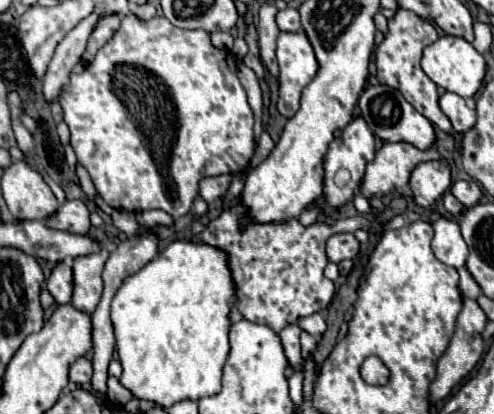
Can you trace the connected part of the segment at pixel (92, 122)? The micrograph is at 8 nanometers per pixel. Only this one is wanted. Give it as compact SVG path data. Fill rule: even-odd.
M127 14L121 18L121 28L117 34L95 54L95 60L85 66L81 74L71 74L69 86L61 94L61 108L65 114L65 122L71 130L71 146L75 150L77 162L89 172L99 196L113 208L123 208L131 212L161 208L173 218L181 218L189 212L193 198L197 196L199 178L205 176L219 176L219 174L237 174L249 162L255 152L253 142L253 112L247 104L245 88L237 78L237 64L235 56L229 50L219 50L211 42L211 34L207 30L185 30L173 26L165 16L155 16L151 20L141 20L135 14Z

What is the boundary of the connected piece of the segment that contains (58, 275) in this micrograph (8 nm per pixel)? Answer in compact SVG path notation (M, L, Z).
M59 262L47 280L47 290L57 304L71 302L73 296L73 272L69 262Z

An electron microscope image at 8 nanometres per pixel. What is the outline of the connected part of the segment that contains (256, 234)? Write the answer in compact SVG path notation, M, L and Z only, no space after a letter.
M243 202L229 206L221 212L219 218L209 222L209 228L197 236L193 242L207 242L211 246L223 246L227 254L231 254L231 272L237 284L237 310L249 322L269 326L275 334L283 328L297 324L299 318L321 312L329 306L335 286L329 278L325 278L323 270L329 264L325 244L329 236L339 232L355 232L357 229L370 231L373 227L385 230L399 229L404 226L403 215L397 215L382 227L367 218L343 218L335 224L313 222L311 226L303 226L299 218L291 218L285 222L257 222L249 220L241 226L241 222L249 216L249 208Z

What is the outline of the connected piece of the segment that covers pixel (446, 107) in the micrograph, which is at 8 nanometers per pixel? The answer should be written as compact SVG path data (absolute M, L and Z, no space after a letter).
M443 92L439 96L439 106L441 106L443 114L451 120L455 132L463 134L475 124L475 112L467 106L467 102L461 96L457 96L453 92Z

